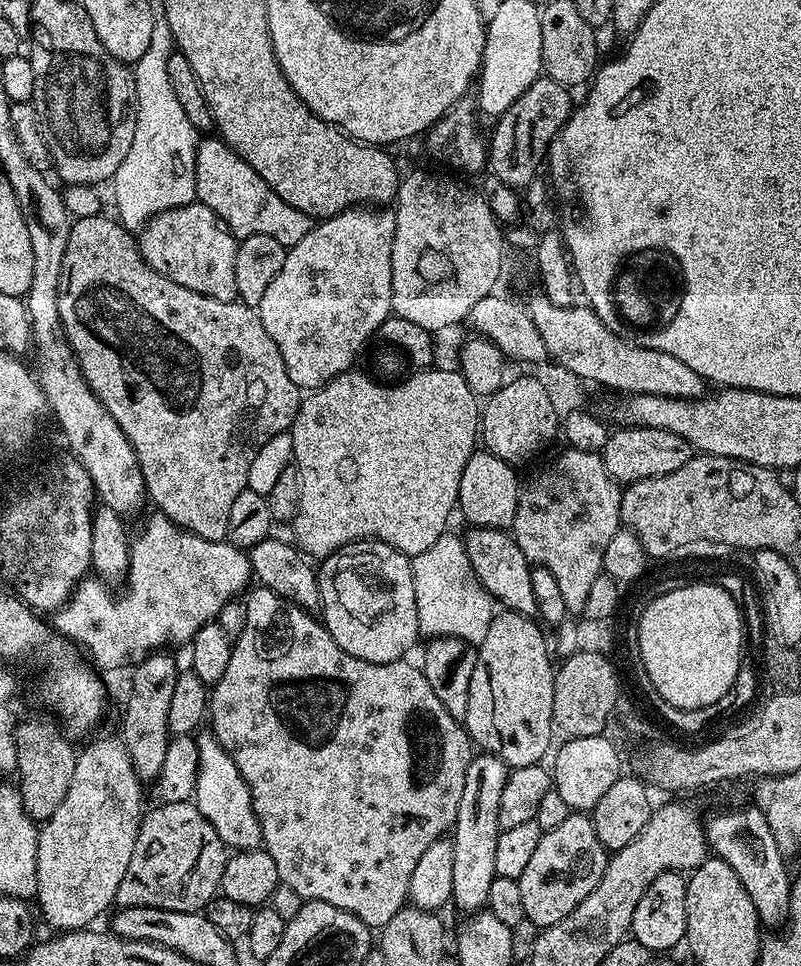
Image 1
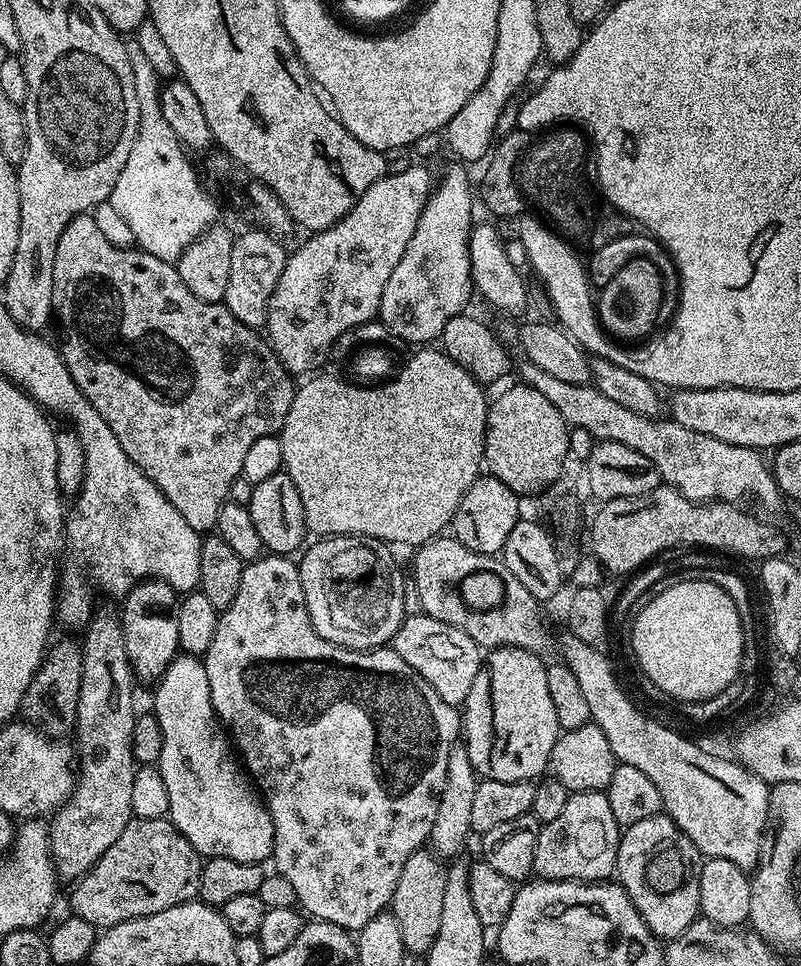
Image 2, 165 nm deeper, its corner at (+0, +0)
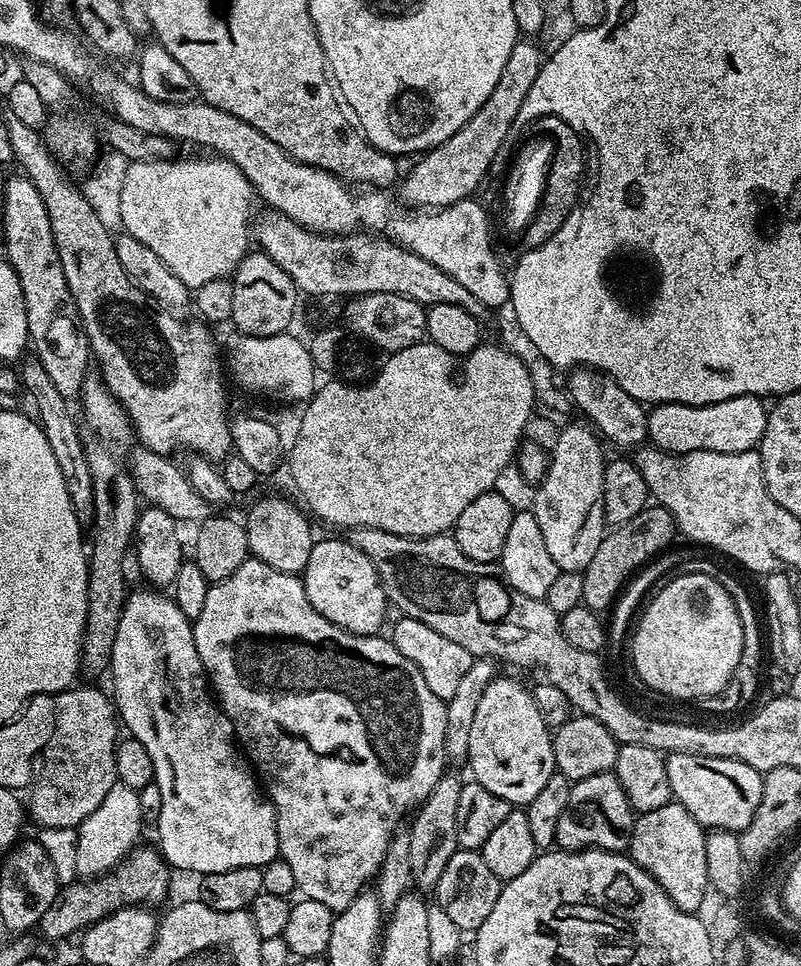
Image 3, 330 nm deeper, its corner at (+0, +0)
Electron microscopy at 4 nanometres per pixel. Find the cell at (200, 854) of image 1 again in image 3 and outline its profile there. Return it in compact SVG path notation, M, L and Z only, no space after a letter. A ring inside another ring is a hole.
M137 846L114 870L83 882L63 885L46 914L42 915L38 932L48 940L64 940L67 936L75 937L83 933L91 924L114 914L122 907L156 906L168 892L168 872L170 873L169 865L155 847Z

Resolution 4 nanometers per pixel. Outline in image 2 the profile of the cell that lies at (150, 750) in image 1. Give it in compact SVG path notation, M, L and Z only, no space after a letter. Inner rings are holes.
M142 580L128 591L122 604L124 608L119 609L120 629L128 661L132 663L132 675L155 682L180 652L176 617L178 593L165 580Z

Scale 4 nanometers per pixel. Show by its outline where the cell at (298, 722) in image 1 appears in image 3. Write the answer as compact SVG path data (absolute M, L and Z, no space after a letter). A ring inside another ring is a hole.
M246 559L234 574L209 587L202 614L198 614L198 618L192 621L192 633L198 658L204 667L204 675L208 678L220 710L230 718L232 729L236 731L236 739L276 810L279 859L290 865L299 895L314 902L322 902L322 906L330 906L333 914L346 910L346 906L350 906L350 902L354 902L354 898L358 898L360 893L375 881L377 872L384 865L386 850L390 846L392 836L398 830L399 824L396 823L404 815L407 817L419 808L430 794L430 790L434 790L434 786L438 786L441 777L446 774L444 739L447 703L440 700L438 694L432 693L430 686L426 686L426 678L422 678L418 666L414 666L410 658L402 655L394 647L391 639L384 637L383 640L383 635L380 634L359 636L345 628L334 626L334 622L322 618L322 614L318 614L314 606L310 606L304 581L299 575L274 570L274 566L266 566L266 562L261 560Z

